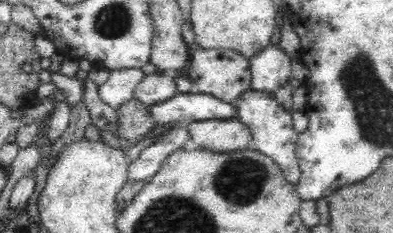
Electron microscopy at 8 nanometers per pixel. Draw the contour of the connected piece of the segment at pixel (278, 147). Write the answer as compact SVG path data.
M246 90L246 94L242 94L236 104L236 120L242 122L250 132L252 132L252 140L254 140L254 148L264 154L266 158L270 158L286 176L286 182L290 184L298 184L300 182L300 166L296 160L296 144L298 144L298 136L294 132L294 120L292 120L292 112L284 110L278 102L276 102L276 94L272 92L256 92L256 90Z

